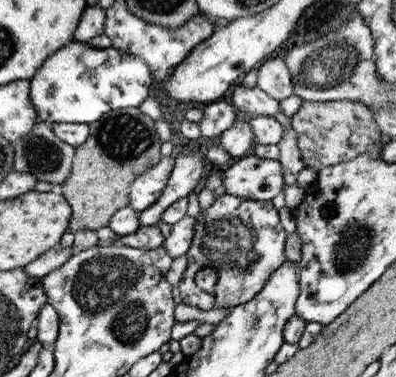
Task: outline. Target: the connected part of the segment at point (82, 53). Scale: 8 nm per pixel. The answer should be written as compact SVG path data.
M73 39L49 56L29 80L30 102L39 120L46 124L89 125L112 110L139 107L149 97L153 80L143 58L114 47L99 49Z

